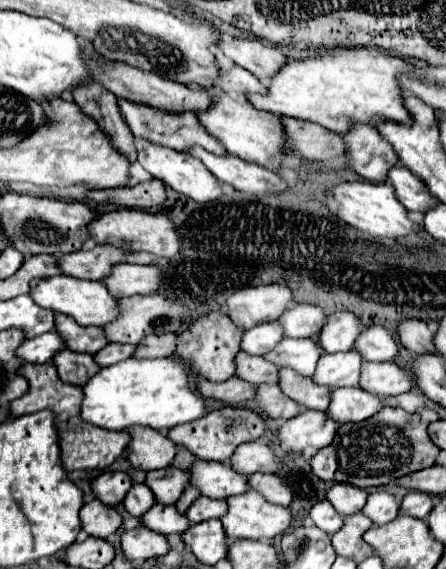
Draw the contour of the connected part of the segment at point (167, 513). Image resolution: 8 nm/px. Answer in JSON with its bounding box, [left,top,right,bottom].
[141,503,191,535]

